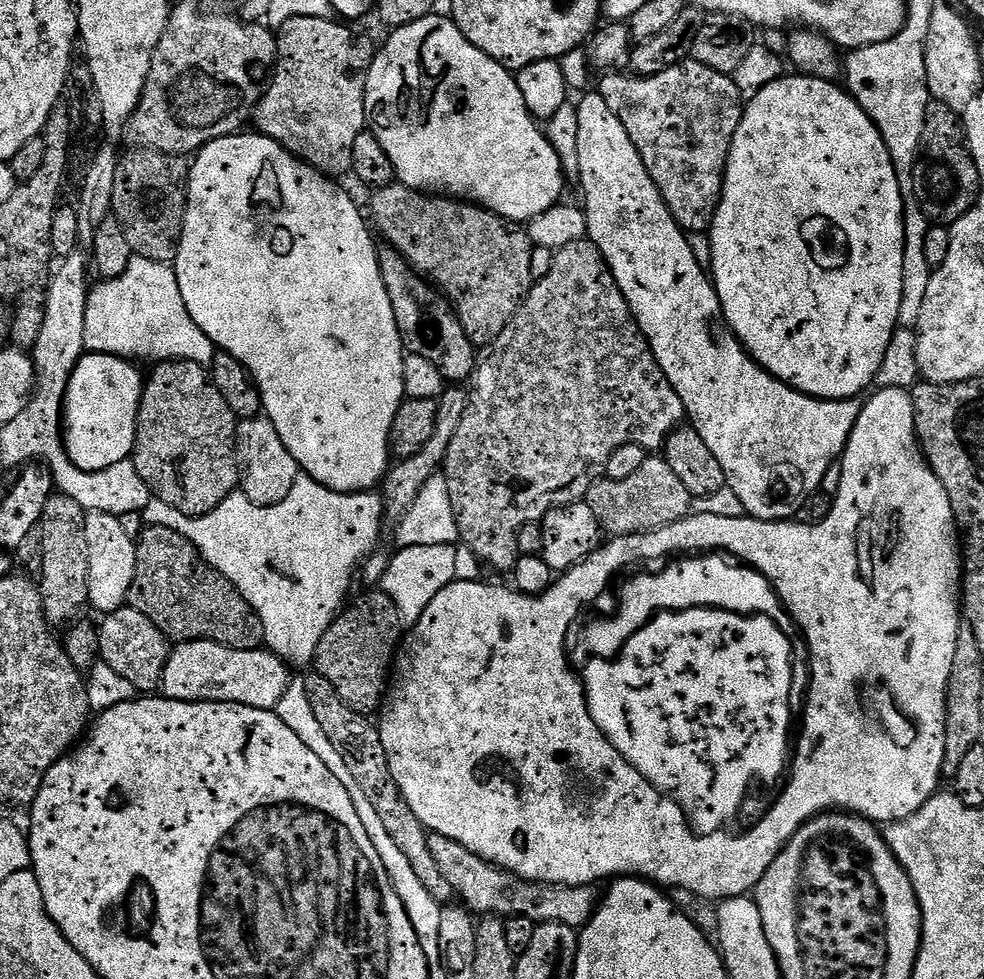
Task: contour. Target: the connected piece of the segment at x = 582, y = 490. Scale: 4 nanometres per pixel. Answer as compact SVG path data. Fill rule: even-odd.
M585 238L578 242L572 242L561 252L551 257L552 269L544 277L537 279L532 285L532 291L528 299L520 306L513 320L502 330L502 334L487 349L488 357L477 363L476 371L470 381L470 399L466 418L462 420L462 426L458 434L454 436L454 442L450 442L448 456L442 465L442 475L450 486L450 502L454 502L454 514L458 522L460 540L480 560L485 560L492 568L500 572L511 573L516 567L516 561L520 559L520 532L531 524L540 524L544 516L555 508L561 508L567 504L579 504L587 497L588 491L593 484L605 475L610 454L618 450L618 446L637 444L646 450L660 450L665 447L665 440L677 428L685 423L686 413L682 406L682 398L670 386L662 366L652 353L652 347L648 339L642 334L638 326L636 316L630 310L606 258L594 246L592 241Z

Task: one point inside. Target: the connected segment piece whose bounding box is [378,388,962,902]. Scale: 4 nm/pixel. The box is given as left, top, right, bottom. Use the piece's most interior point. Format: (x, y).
(487, 731)

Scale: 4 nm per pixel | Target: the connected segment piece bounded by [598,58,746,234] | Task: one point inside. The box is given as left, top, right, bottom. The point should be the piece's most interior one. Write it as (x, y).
(683, 121)

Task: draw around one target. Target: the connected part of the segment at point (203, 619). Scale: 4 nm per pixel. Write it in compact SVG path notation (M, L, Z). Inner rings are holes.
M162 526L145 527L139 539L136 540L136 577L128 595L128 604L137 608L169 641L183 642L185 640L209 640L222 646L230 646L234 650L250 650L255 652L265 647L264 627L262 618L238 594L238 590L226 577L218 574L200 557L194 545L182 534Z

